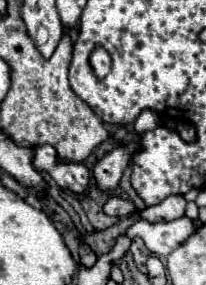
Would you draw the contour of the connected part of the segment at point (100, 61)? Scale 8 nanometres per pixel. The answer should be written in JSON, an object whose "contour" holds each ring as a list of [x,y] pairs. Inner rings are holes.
{"contour":[[[98,47],[98,49],[90,55],[90,65],[92,65],[92,69],[94,69],[96,77],[98,77],[98,79],[102,79],[104,75],[108,75],[112,61],[110,61],[110,55],[108,55],[104,49],[100,49],[100,47]]]}

